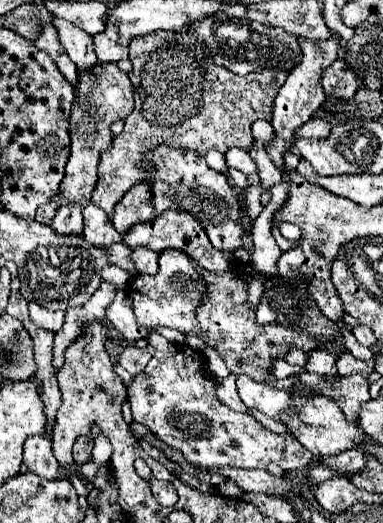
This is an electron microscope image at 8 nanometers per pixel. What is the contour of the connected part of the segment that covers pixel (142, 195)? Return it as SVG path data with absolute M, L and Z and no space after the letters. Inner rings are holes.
M141 181L141 183L135 183L123 195L123 199L115 205L111 223L115 225L115 229L119 233L125 233L125 231L129 231L131 225L149 221L153 217L155 217L155 211L151 205L151 187L149 187L149 183Z

